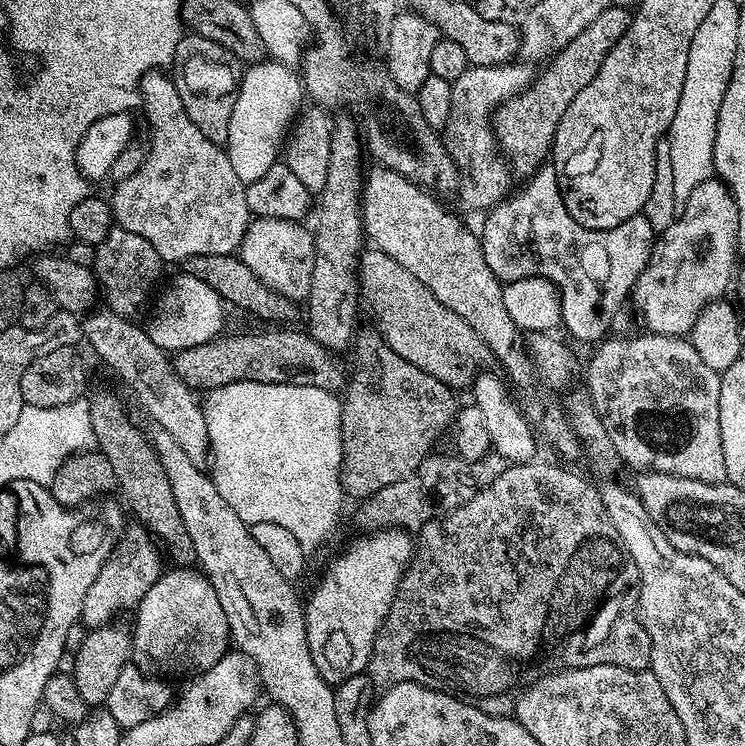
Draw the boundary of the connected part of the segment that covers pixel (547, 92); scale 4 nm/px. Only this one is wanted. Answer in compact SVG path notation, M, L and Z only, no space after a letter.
M619 6L602 10L602 14L598 14L598 18L594 18L594 22L590 22L590 26L586 26L586 30L582 30L574 42L555 53L543 65L544 73L541 76L539 73L525 92L520 92L500 105L490 128L496 133L497 145L510 157L511 167L517 177L531 176L549 159L558 122L562 122L566 106L570 106L578 90L582 90L582 86L586 86L586 82L591 82L594 74L598 74L598 66L602 66L606 54L614 50L614 42L626 34L632 17L633 13L629 9Z

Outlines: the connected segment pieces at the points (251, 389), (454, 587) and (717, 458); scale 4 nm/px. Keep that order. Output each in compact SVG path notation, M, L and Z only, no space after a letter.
M235 380L211 389L203 397L202 407L209 431L210 475L218 494L249 526L274 522L298 538L305 550L316 548L336 528L340 507L346 503L340 481L342 430L341 397L318 386L305 384L267 384L253 380Z
M508 464L505 472L489 479L470 502L458 506L458 510L447 512L436 520L426 522L418 529L414 540L414 551L404 576L392 600L390 610L376 631L376 641L368 659L366 675L372 679L377 689L392 688L402 682L414 682L437 692L447 692L465 702L484 702L493 700L496 704L483 705L484 712L491 716L509 715L510 708L500 704L504 695L516 684L520 676L520 667L527 660L536 656L536 651L544 644L544 660L553 669L581 668L582 666L622 666L635 672L645 671L651 665L650 634L642 626L638 618L640 603L640 579L634 562L628 557L628 551L618 538L618 530L614 530L614 522L610 522L610 514L606 514L606 506L602 506L601 489L595 488L584 476L571 472L568 468L559 468L556 464Z
M648 332L644 336L632 336L629 340L605 339L595 345L592 357L588 360L588 385L586 391L591 396L594 406L600 415L602 426L606 426L606 434L610 434L610 442L614 442L617 457L625 460L632 468L640 468L641 473L661 472L671 476L690 478L707 484L722 484L727 481L726 458L722 454L722 430L720 429L720 378L721 373L710 370L706 362L694 350L691 339L682 336L662 336L656 332Z

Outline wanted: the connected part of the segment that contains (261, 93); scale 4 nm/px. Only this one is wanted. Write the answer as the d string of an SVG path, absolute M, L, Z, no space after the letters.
M271 58L261 59L245 67L240 76L238 98L234 102L234 114L230 114L230 134L226 151L230 166L242 183L258 182L270 166L281 159L294 121L301 115L300 103L305 103L306 93L299 75L291 67L277 64Z

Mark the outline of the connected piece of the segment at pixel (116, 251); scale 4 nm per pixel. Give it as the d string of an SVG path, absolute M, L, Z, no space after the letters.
M113 226L106 239L95 245L94 271L98 292L102 300L108 303L105 304L107 311L117 316L135 317L135 312L144 303L149 303L150 297L157 291L156 283L163 268L166 268L166 264L160 259L158 250L154 250L154 246L150 246L142 234L134 234L125 228Z

